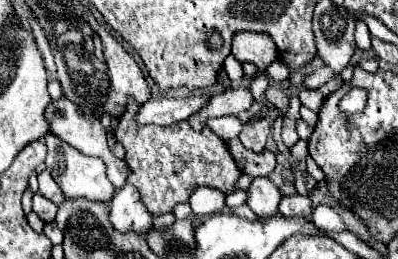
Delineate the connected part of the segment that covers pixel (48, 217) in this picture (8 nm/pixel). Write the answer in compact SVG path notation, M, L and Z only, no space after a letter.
M34 195L34 205L32 211L44 221L44 223L52 223L56 217L56 205L50 203L46 197L42 195Z

